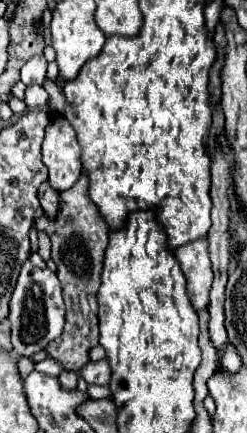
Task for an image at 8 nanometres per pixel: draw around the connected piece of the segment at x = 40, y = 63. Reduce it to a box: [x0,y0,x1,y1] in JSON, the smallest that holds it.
[21,56,47,86]

